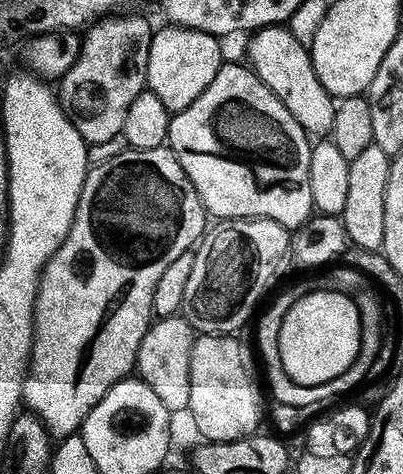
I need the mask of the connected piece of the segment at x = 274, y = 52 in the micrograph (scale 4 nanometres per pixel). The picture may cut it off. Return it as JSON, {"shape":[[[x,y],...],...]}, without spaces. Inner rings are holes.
{"shape":[[[270,25],[266,29],[255,30],[247,38],[248,58],[247,64],[253,73],[286,103],[286,111],[298,119],[304,132],[309,135],[331,134],[337,102],[328,94],[326,87],[318,79],[312,67],[312,55],[309,46],[303,41],[294,39],[294,35],[286,27]]]}

